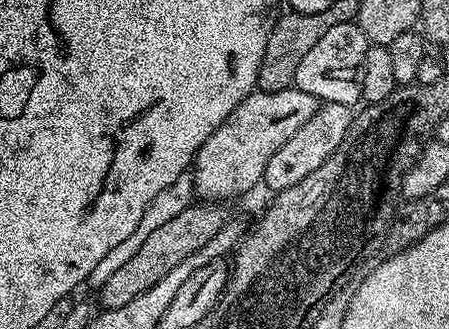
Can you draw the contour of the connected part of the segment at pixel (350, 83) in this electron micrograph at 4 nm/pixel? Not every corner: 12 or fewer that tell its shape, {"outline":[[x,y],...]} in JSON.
{"outline":[[334,25],[298,64],[295,87],[355,108],[369,46]]}

